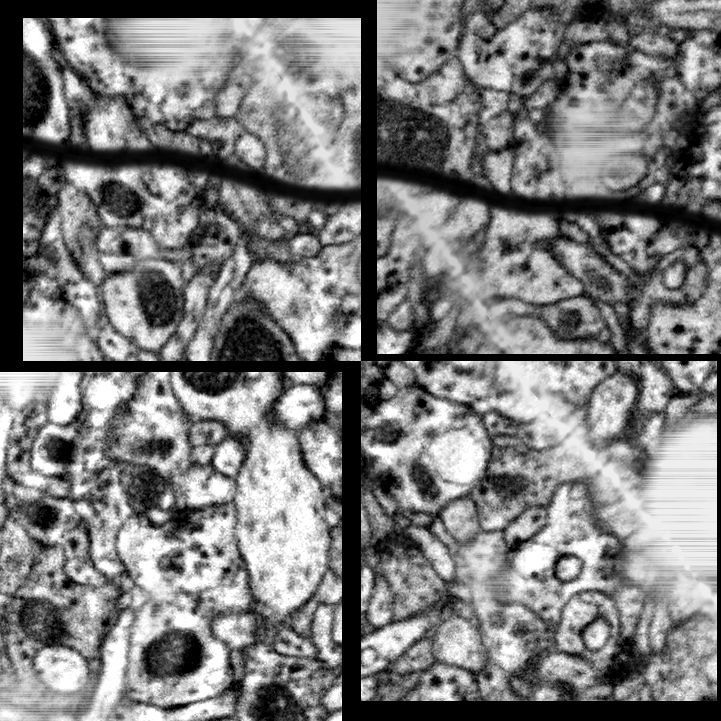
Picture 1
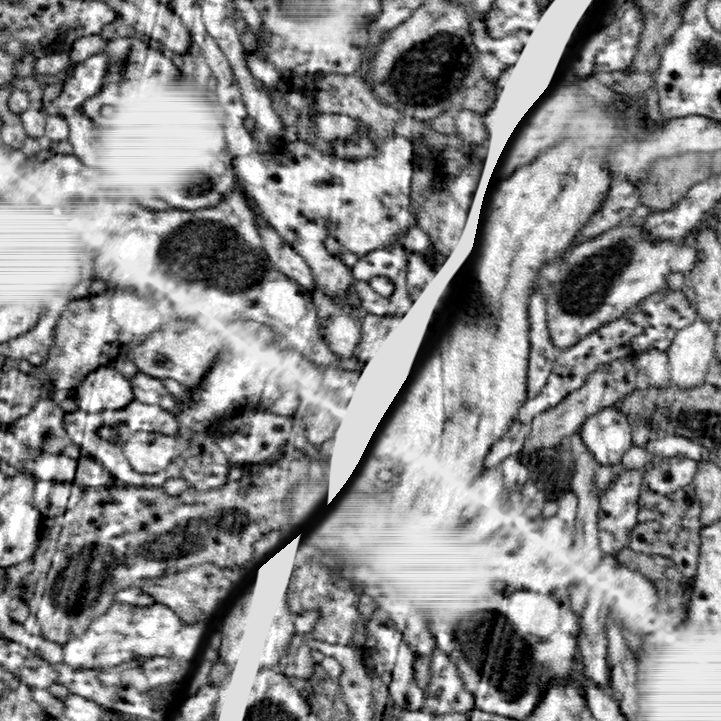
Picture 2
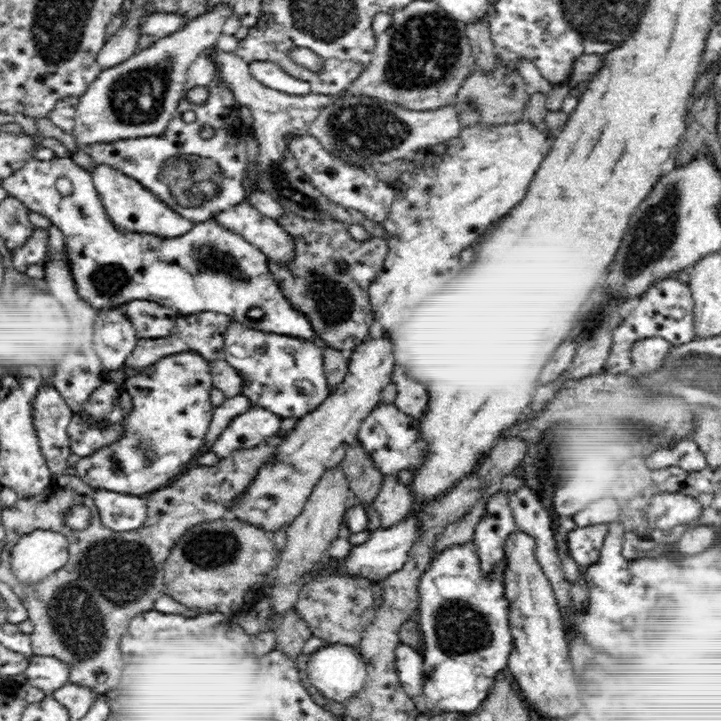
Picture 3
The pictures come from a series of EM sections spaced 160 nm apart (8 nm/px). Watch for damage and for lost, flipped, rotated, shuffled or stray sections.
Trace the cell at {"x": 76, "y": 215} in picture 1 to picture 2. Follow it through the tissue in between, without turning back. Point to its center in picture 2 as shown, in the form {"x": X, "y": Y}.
{"x": 669, "y": 180}

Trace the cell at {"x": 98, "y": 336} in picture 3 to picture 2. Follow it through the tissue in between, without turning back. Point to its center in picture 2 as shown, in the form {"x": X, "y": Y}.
{"x": 106, "y": 389}

